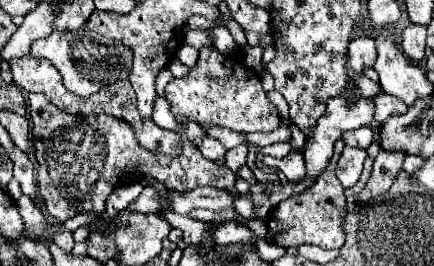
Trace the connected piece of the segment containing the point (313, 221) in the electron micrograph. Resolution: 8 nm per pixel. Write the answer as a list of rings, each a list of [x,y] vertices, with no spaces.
[[[343,141],[335,145],[335,153],[329,161],[329,167],[315,181],[315,185],[311,187],[307,195],[287,199],[273,209],[273,213],[267,219],[267,233],[265,233],[265,239],[269,243],[281,245],[281,247],[301,247],[305,243],[311,243],[311,245],[327,247],[327,249],[341,249],[341,245],[345,243],[345,233],[341,229],[341,217],[345,213],[345,195],[343,195],[343,185],[335,177],[335,167],[337,167],[339,155],[343,153],[343,147],[345,147]]]

